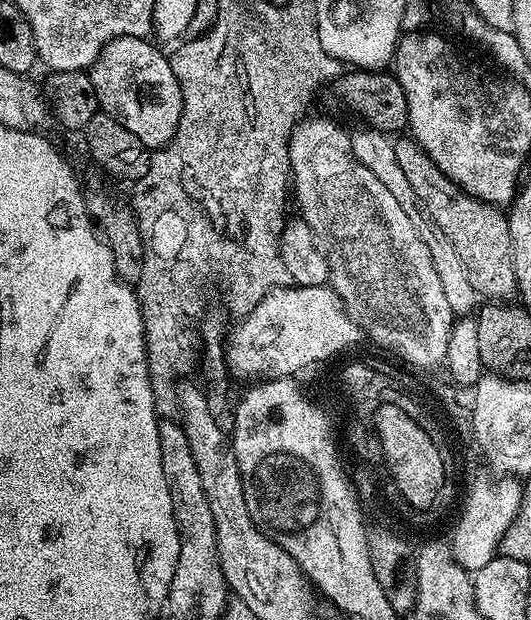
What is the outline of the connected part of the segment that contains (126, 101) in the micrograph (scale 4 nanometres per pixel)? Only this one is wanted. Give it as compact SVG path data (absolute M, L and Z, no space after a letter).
M114 38L88 71L92 88L96 88L99 111L112 116L112 120L120 120L120 124L151 152L174 141L182 115L182 89L172 72L169 57L160 51L146 38Z

